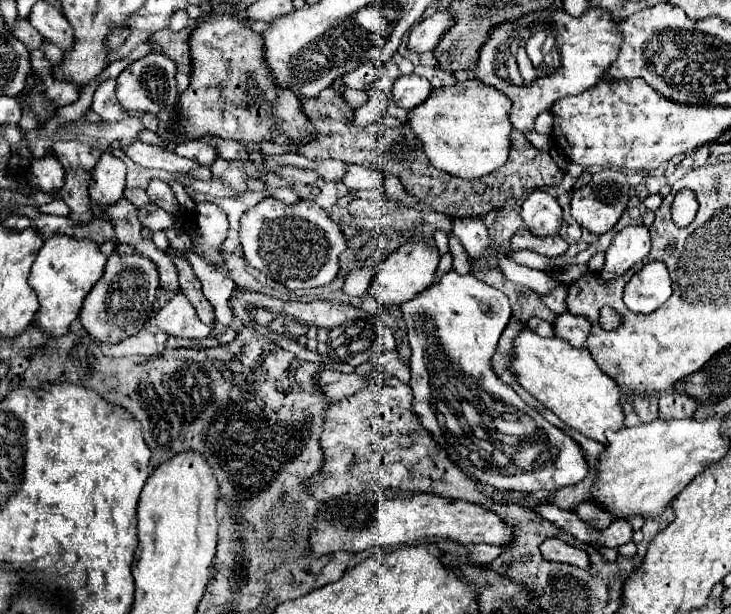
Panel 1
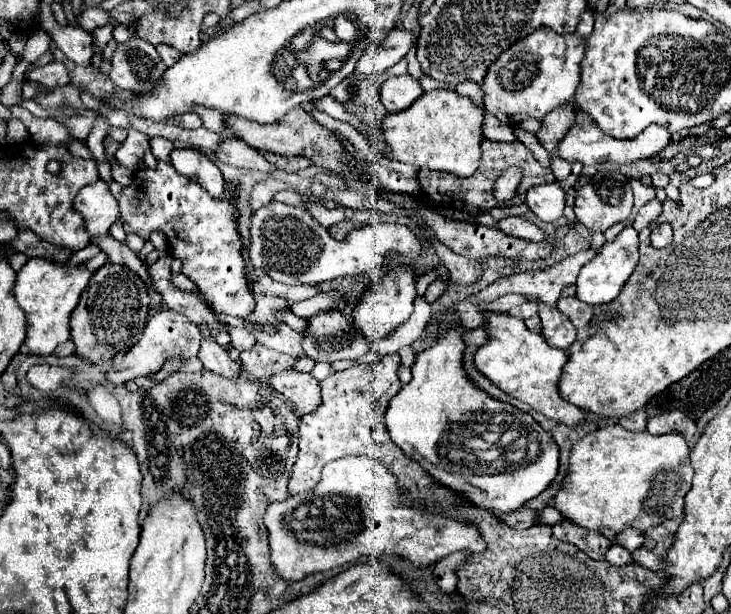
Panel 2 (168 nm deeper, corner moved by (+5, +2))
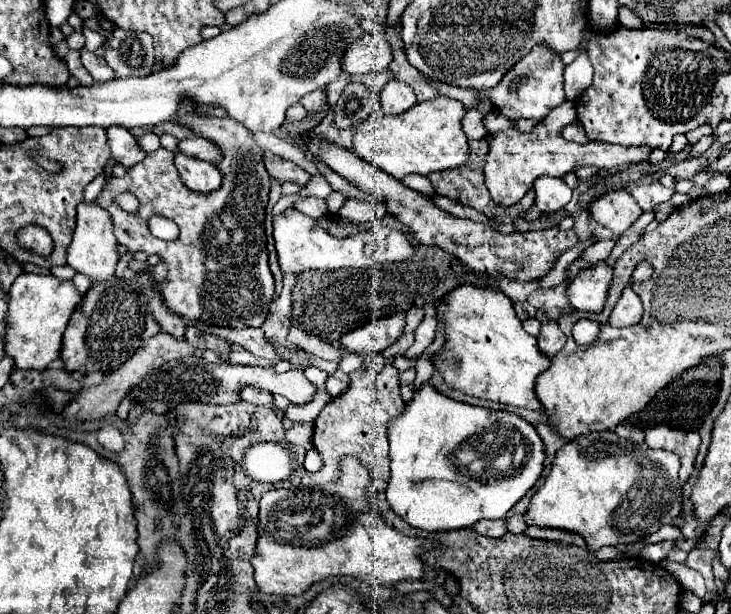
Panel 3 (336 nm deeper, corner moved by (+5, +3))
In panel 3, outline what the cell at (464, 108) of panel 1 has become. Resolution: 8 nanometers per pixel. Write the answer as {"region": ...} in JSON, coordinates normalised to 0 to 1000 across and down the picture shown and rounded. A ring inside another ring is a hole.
{"region":[[[613,156],[575,166],[547,189],[520,189],[520,182],[512,182],[484,208],[484,248],[544,293],[564,280],[583,287],[585,280],[629,274],[640,264],[640,225],[632,212],[637,182],[629,163]]]}

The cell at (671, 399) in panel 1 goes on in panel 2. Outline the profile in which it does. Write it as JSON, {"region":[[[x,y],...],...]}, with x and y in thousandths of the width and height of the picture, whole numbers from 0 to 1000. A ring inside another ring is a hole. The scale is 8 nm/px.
{"region":[[[914,669],[914,673],[906,673],[906,676],[897,676],[886,686],[886,699],[884,699],[889,708],[908,708],[908,705],[930,705],[936,708],[938,721],[947,718],[949,705],[952,705],[952,689],[938,679],[936,673],[930,669]]]}

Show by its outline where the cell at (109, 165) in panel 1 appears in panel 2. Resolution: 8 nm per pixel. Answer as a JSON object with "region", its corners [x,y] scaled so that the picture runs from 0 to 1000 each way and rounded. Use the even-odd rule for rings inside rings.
{"region":[[[131,295],[109,308],[101,324],[101,340],[115,353],[118,376],[123,389],[150,379],[150,370],[164,353],[159,340],[159,324],[148,308],[145,295]]]}

